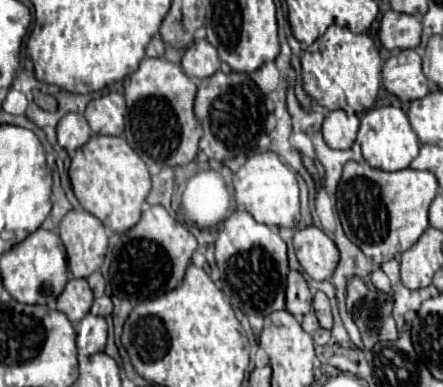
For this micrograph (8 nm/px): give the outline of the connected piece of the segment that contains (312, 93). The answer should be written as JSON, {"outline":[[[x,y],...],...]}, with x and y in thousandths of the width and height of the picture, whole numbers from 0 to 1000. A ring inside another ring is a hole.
{"outline":[[[747,65],[729,96],[698,116],[679,142],[679,199],[688,240],[725,276],[756,287],[797,287],[801,297],[824,292],[842,276],[856,240],[856,183],[860,147],[847,111],[831,88],[792,85],[779,70]]]}

